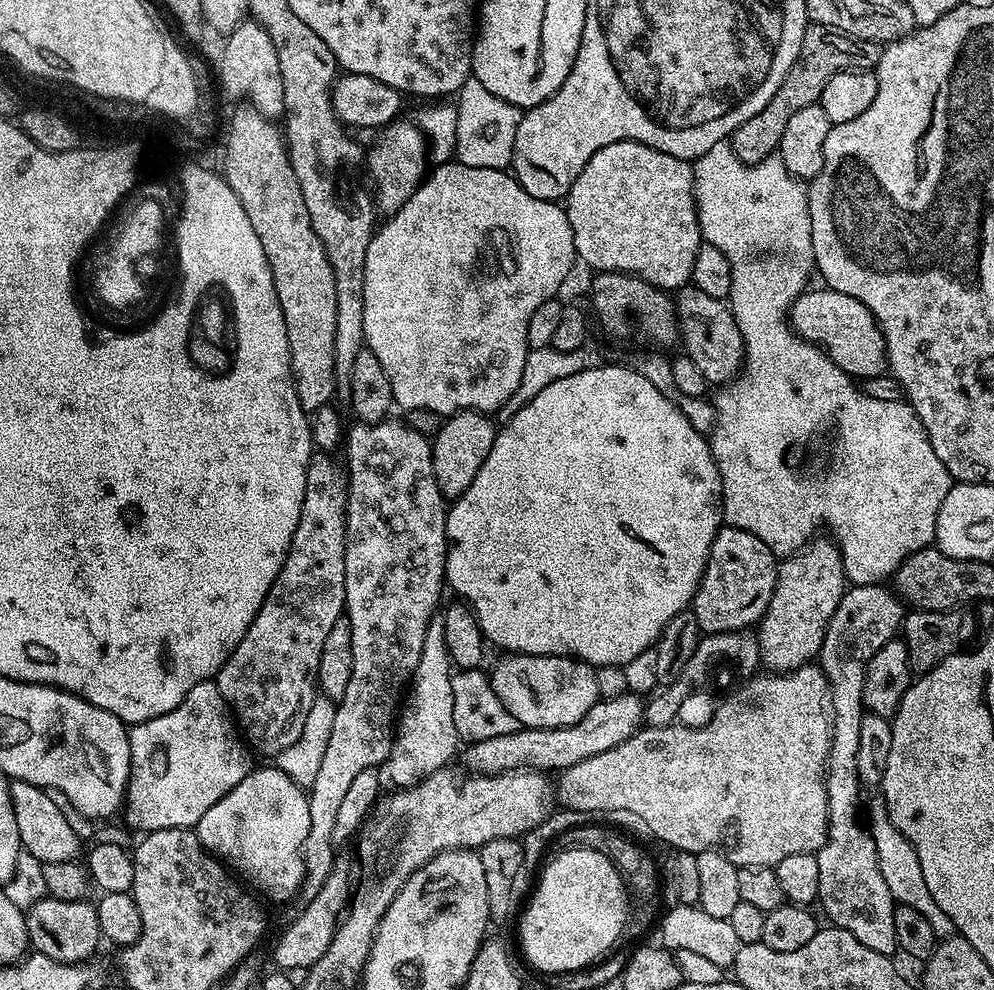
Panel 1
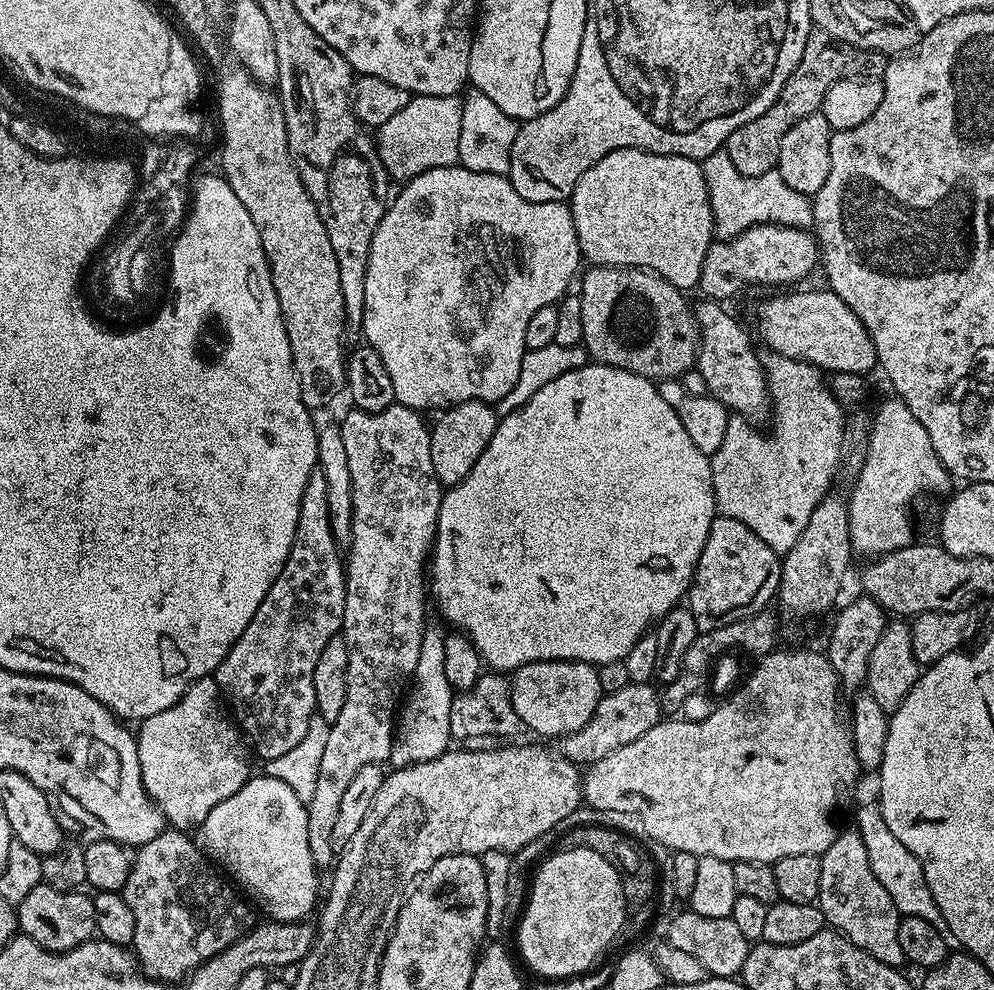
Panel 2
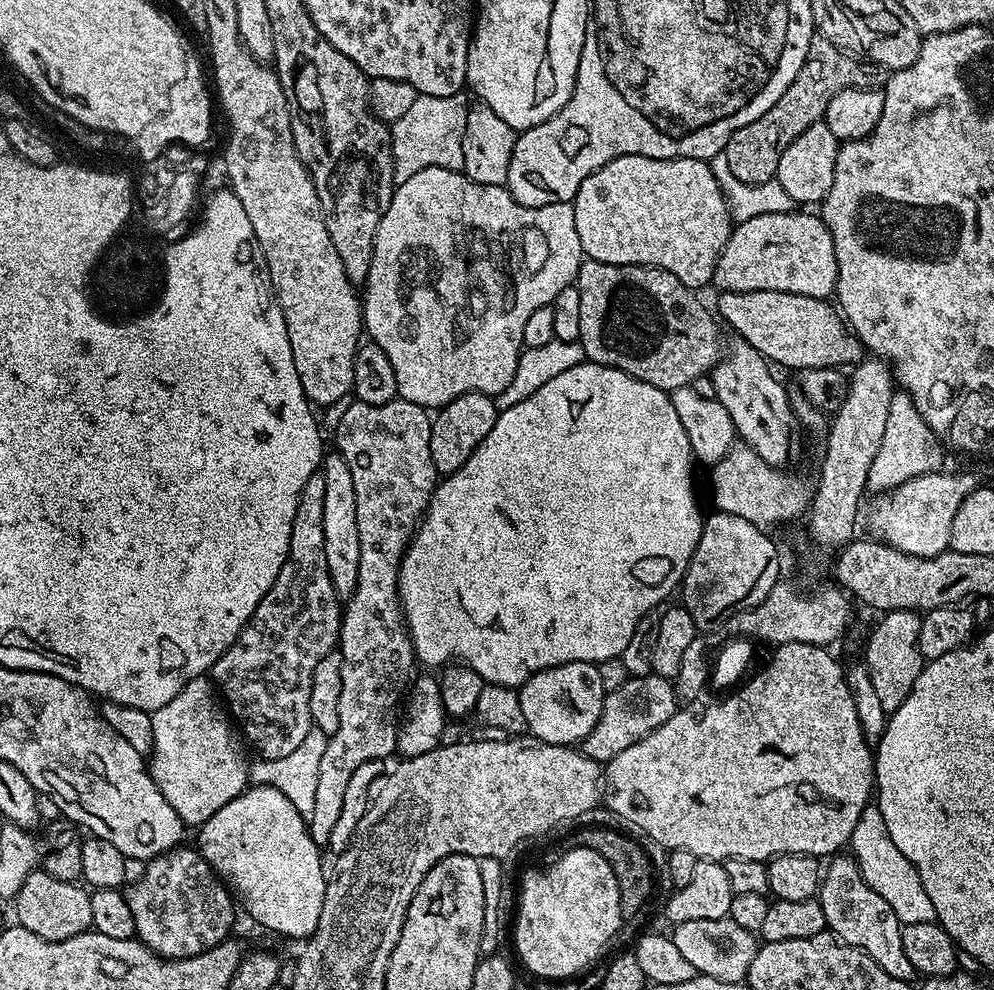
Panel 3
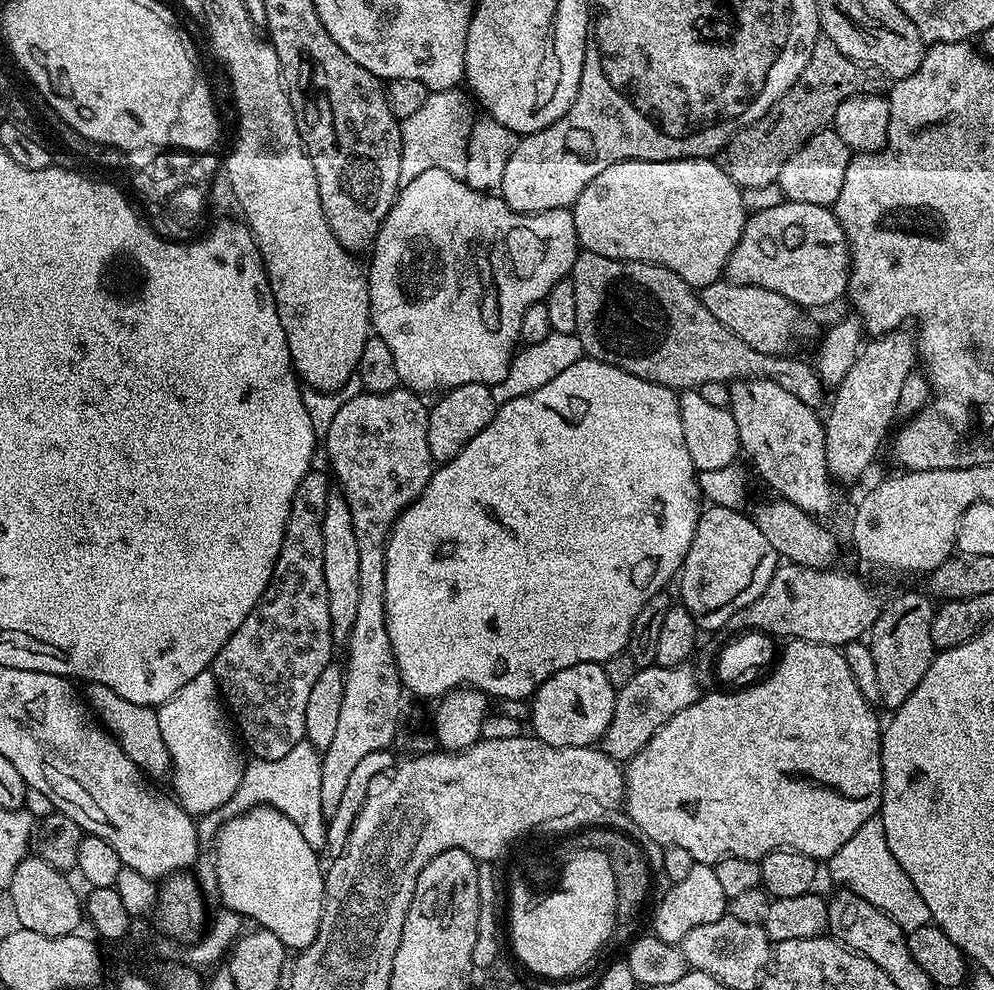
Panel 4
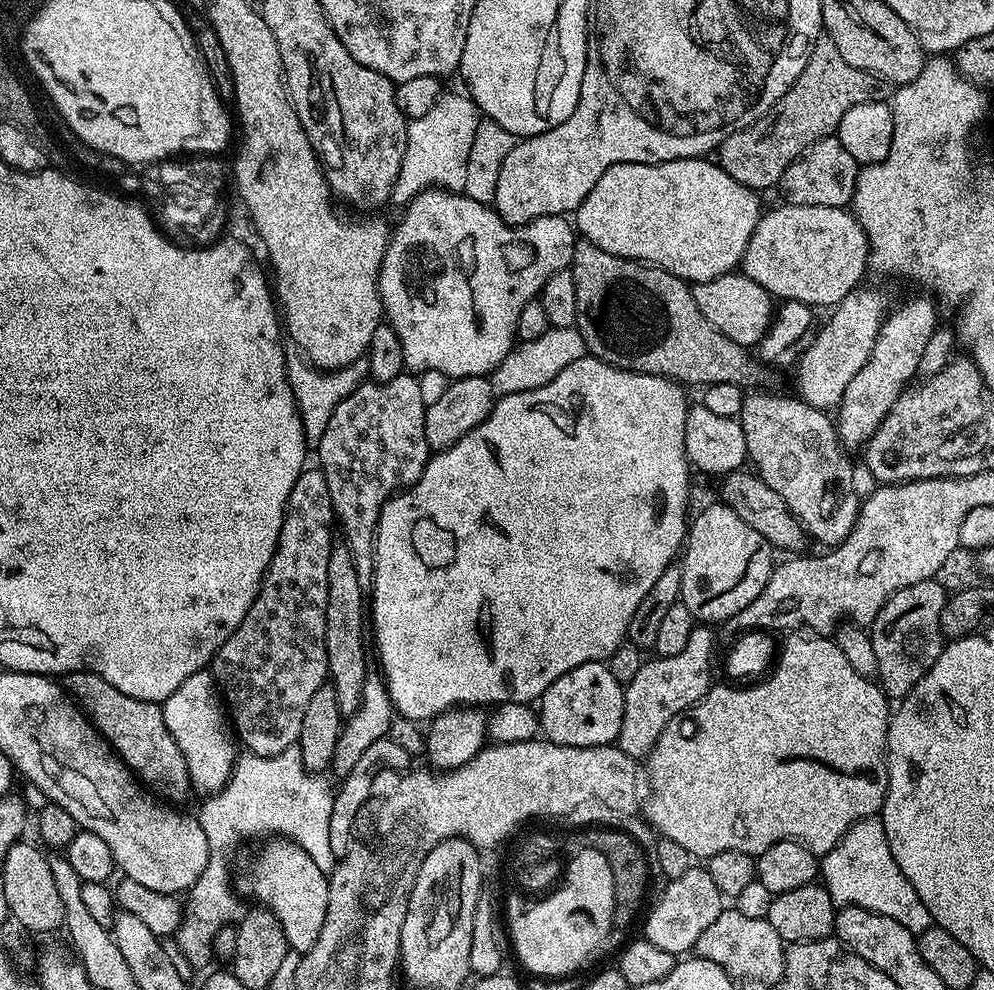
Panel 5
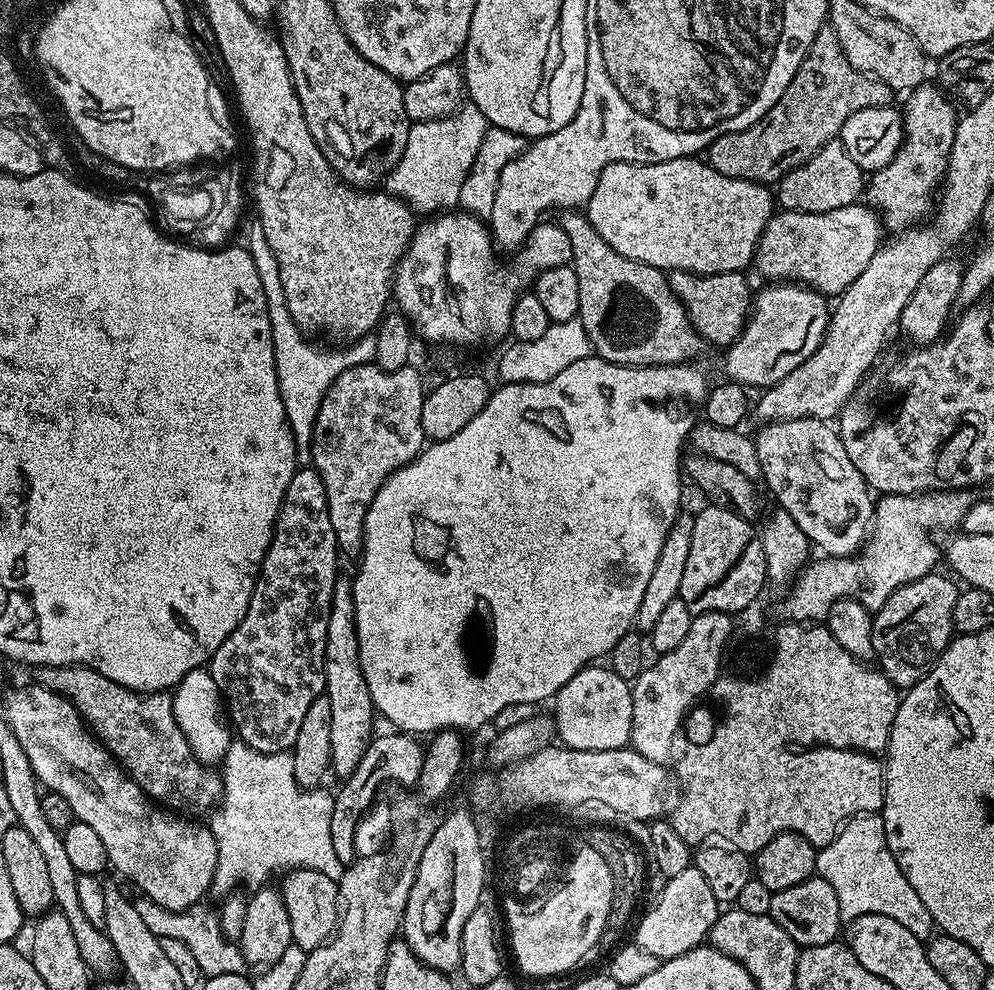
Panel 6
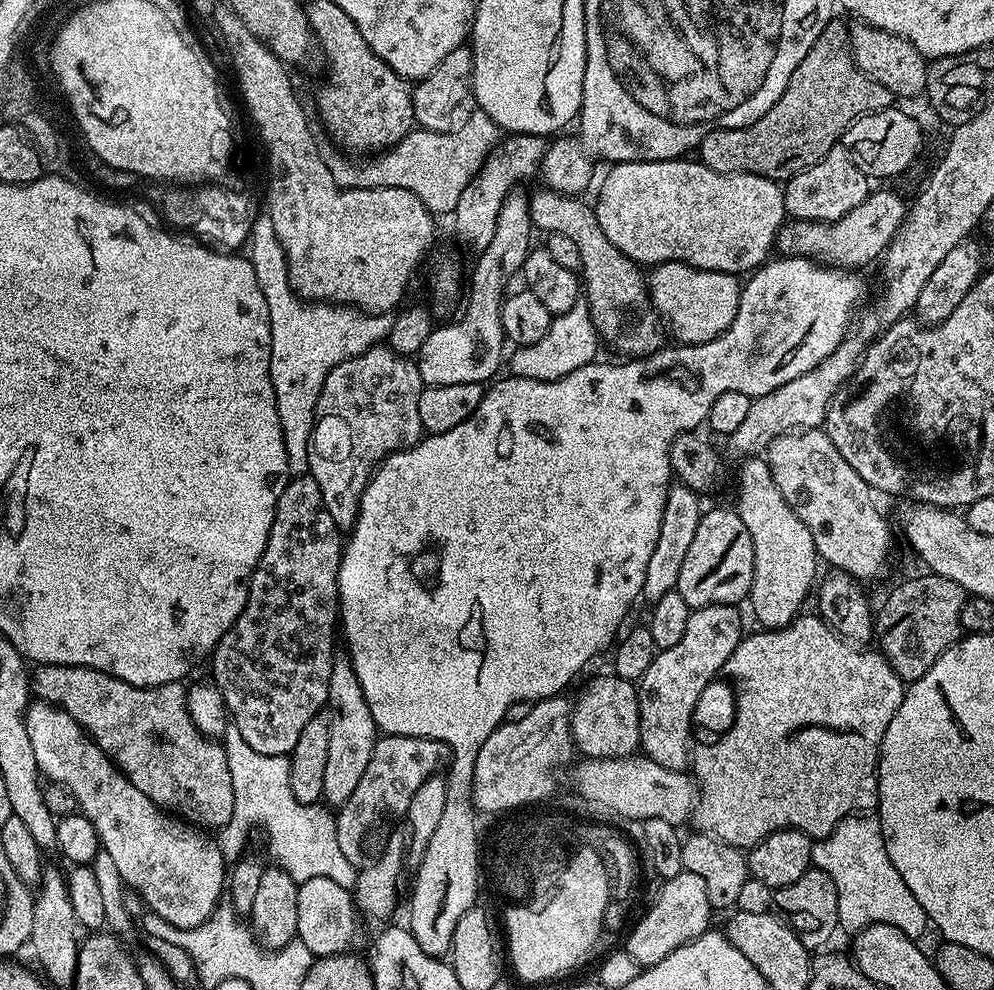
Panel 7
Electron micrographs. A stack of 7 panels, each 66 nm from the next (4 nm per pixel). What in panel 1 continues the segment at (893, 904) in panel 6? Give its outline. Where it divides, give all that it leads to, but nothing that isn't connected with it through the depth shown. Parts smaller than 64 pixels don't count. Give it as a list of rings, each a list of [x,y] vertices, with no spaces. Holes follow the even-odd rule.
[[[876,794],[869,804],[867,801],[866,823],[869,834],[874,838],[874,850],[878,850],[878,870],[882,870],[882,878],[886,881],[886,887],[889,888],[893,900],[897,904],[905,904],[918,910],[918,914],[922,914],[922,918],[930,922],[936,937],[953,935],[956,932],[954,922],[946,918],[946,913],[940,909],[938,902],[934,902],[934,897],[930,895],[930,890],[926,886],[926,878],[922,878],[922,866],[918,862],[918,854],[914,846],[910,846],[907,838],[900,833],[898,826],[894,826],[883,795]]]

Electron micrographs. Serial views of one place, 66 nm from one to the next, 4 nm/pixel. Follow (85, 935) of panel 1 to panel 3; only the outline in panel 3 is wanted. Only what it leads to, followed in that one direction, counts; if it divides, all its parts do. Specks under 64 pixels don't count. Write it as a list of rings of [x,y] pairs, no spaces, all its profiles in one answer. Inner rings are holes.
[[[43,870],[32,872],[30,878],[22,882],[22,890],[18,890],[14,907],[15,923],[19,927],[50,942],[62,942],[66,938],[74,938],[74,934],[82,934],[92,928],[89,889],[76,882],[62,882]]]

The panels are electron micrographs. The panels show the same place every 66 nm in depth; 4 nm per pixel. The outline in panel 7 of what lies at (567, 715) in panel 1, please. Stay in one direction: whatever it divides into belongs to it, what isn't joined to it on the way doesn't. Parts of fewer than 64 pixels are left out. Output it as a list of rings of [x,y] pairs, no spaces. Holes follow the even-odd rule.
[[[607,674],[608,676],[600,676],[597,680],[592,680],[580,692],[580,697],[574,700],[572,704],[572,742],[577,749],[584,751],[585,757],[601,760],[602,758],[622,758],[623,756],[633,755],[640,748],[640,715],[638,714],[638,694],[636,693],[637,685],[630,680],[623,680],[621,676],[615,674]]]

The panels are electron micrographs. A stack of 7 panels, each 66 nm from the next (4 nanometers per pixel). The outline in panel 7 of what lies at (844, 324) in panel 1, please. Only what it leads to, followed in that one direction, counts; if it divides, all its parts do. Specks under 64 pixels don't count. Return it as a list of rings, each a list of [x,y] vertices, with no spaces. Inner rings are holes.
[[[677,260],[655,265],[647,273],[648,293],[656,314],[680,344],[705,344],[718,338],[738,314],[741,281],[731,272],[702,270]]]

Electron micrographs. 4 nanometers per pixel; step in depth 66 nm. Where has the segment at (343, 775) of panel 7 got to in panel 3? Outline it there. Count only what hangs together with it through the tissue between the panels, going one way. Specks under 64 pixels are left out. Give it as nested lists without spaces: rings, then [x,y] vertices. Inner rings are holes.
[[[332,450],[325,453],[320,471],[325,483],[325,503],[322,505],[322,526],[325,535],[326,566],[334,584],[337,597],[347,600],[352,596],[358,580],[358,565],[361,561],[361,546],[358,537],[357,499],[354,480],[350,468],[340,456]]]

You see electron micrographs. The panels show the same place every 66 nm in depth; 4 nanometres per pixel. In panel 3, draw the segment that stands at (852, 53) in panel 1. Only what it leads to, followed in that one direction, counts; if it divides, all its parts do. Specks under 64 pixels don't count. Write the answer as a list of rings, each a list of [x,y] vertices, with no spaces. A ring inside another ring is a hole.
[[[816,34],[810,42],[810,50],[806,54],[806,62],[802,62],[802,70],[786,86],[786,94],[762,114],[762,118],[754,118],[742,130],[734,130],[726,142],[723,156],[726,166],[730,166],[730,174],[738,178],[738,182],[761,184],[776,178],[778,158],[782,158],[782,150],[802,134],[802,130],[810,130],[810,126],[821,123],[826,114],[826,106],[830,106],[830,98],[847,88],[874,88],[883,85],[886,80],[886,69],[880,64],[861,63],[857,57],[843,52],[834,42]]]

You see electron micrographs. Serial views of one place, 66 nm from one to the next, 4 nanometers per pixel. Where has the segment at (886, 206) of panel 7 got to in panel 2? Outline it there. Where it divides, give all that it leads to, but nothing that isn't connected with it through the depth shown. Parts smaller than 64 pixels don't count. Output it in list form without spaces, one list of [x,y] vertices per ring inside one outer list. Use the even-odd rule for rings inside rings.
[[[759,224],[753,228],[747,228],[746,231],[740,232],[731,238],[716,238],[713,239],[710,250],[706,252],[706,259],[702,261],[702,274],[700,275],[700,283],[698,285],[698,292],[701,297],[714,300],[717,302],[728,302],[731,296],[736,296],[743,290],[747,284],[792,284],[788,286],[796,286],[799,280],[804,280],[812,271],[817,271],[818,265],[821,263],[822,257],[820,254],[820,245],[816,243],[816,237],[811,231],[802,228],[791,228],[790,226],[782,226],[781,224]]]

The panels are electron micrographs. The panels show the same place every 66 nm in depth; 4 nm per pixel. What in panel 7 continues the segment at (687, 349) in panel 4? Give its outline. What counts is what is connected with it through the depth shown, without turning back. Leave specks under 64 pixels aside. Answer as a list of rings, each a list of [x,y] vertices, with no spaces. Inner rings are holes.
[[[541,187],[541,192],[531,193],[528,213],[533,229],[557,236],[566,234],[578,245],[580,255],[579,275],[582,277],[582,296],[590,310],[590,318],[596,327],[596,335],[605,345],[617,348],[624,358],[639,358],[659,352],[666,344],[666,328],[656,314],[648,293],[648,281],[641,265],[630,259],[598,226],[596,209],[576,194],[556,192]],[[641,272],[641,273],[640,273]],[[665,336],[665,340],[664,340]]]

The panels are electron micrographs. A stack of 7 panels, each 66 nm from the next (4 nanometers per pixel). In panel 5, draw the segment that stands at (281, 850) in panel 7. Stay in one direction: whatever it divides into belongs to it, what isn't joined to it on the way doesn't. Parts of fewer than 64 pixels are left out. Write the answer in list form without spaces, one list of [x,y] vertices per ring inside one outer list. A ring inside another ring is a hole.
[[[298,744],[292,745],[276,756],[260,756],[246,752],[239,755],[232,768],[232,776],[223,790],[216,795],[207,797],[207,800],[196,812],[196,817],[202,830],[205,831],[208,844],[208,860],[206,869],[189,889],[184,902],[183,920],[173,934],[173,941],[187,962],[196,967],[206,967],[212,954],[216,952],[216,938],[222,929],[235,926],[246,918],[249,905],[240,904],[233,890],[230,889],[230,862],[228,858],[235,852],[235,846],[244,840],[265,836],[280,837],[292,840],[300,845],[311,860],[325,874],[331,873],[335,868],[338,857],[331,849],[330,843],[330,815],[333,809],[335,796],[332,786],[324,780],[325,777],[305,770],[302,762],[302,752]]]

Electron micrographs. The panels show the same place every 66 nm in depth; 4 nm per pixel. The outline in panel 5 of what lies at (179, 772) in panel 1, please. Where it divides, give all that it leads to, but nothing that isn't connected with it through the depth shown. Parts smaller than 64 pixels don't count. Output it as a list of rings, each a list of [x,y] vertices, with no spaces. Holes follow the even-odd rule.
[[[205,670],[190,674],[174,694],[162,701],[166,730],[178,742],[178,750],[186,758],[188,779],[191,787],[203,794],[217,794],[228,784],[232,776],[232,768],[238,757],[238,740],[234,735],[233,725],[226,715],[222,703],[222,693],[216,686],[211,671]]]

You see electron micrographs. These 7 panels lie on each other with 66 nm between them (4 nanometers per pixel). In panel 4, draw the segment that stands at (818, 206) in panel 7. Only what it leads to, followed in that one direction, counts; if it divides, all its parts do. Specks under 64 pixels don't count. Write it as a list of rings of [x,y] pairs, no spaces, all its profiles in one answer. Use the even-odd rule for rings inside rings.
[[[831,126],[823,128],[794,154],[790,154],[790,158],[786,158],[786,166],[782,166],[782,174],[778,181],[781,197],[794,202],[810,202],[814,206],[823,208],[835,205],[838,194],[842,194],[846,166],[850,166],[853,155],[852,149],[846,146],[846,142],[838,138],[835,128]]]

